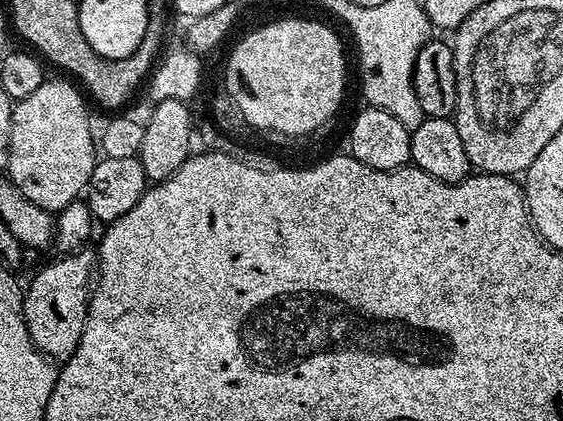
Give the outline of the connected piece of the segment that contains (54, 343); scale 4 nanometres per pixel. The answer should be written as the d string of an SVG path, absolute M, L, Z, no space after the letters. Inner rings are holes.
M86 245L80 251L62 254L61 259L49 263L24 288L23 321L31 341L51 361L71 358L83 337L85 323L89 320L91 284L95 279L95 251Z

